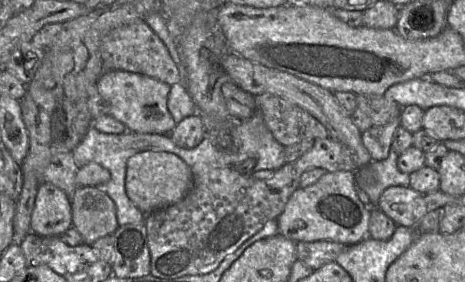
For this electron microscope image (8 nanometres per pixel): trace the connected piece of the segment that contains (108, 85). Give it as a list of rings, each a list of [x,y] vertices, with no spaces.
[[[105,71],[97,81],[100,96],[108,106],[108,114],[123,123],[127,131],[141,134],[169,135],[175,121],[167,108],[171,86],[152,77],[127,71]]]

